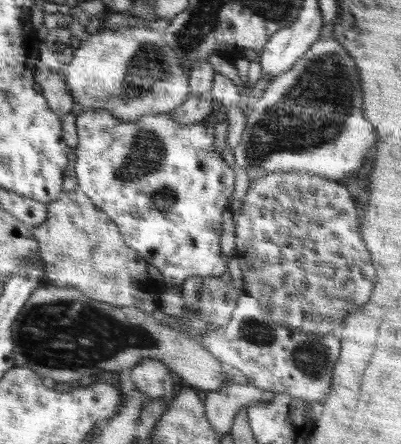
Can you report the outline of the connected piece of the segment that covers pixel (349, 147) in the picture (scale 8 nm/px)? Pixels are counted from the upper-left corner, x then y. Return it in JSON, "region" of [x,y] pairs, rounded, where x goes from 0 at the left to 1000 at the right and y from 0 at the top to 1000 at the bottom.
{"region":[[[828,86],[818,90],[788,90],[768,115],[728,149],[728,155],[691,169],[688,178],[673,180],[656,214],[633,230],[633,239],[613,250],[613,282],[596,318],[581,322],[584,358],[589,381],[613,383],[621,408],[646,408],[668,392],[686,385],[746,385],[768,387],[771,392],[808,396],[813,403],[858,403],[858,394],[878,394],[883,385],[893,385],[913,358],[913,345],[928,336],[928,327],[938,322],[933,309],[933,286],[903,264],[903,200],[898,200],[898,182],[893,182],[893,164],[883,151],[883,137],[863,124],[858,106],[843,97],[843,90]]]}

